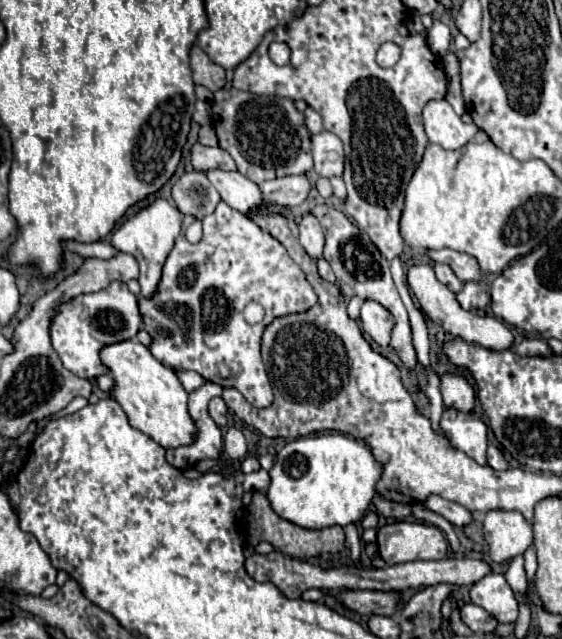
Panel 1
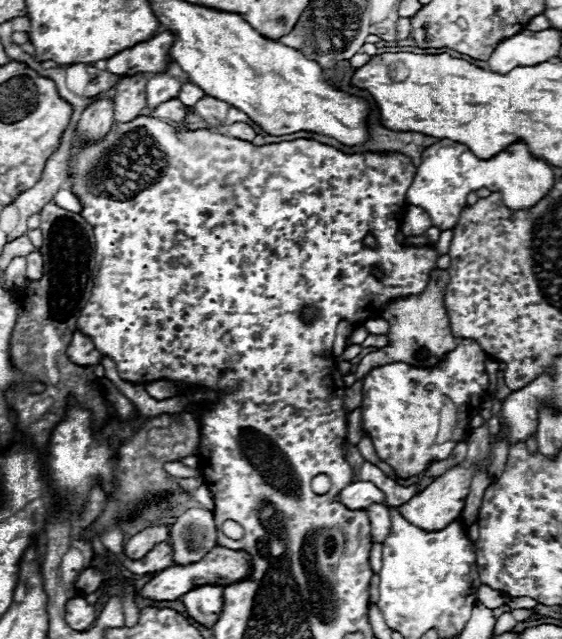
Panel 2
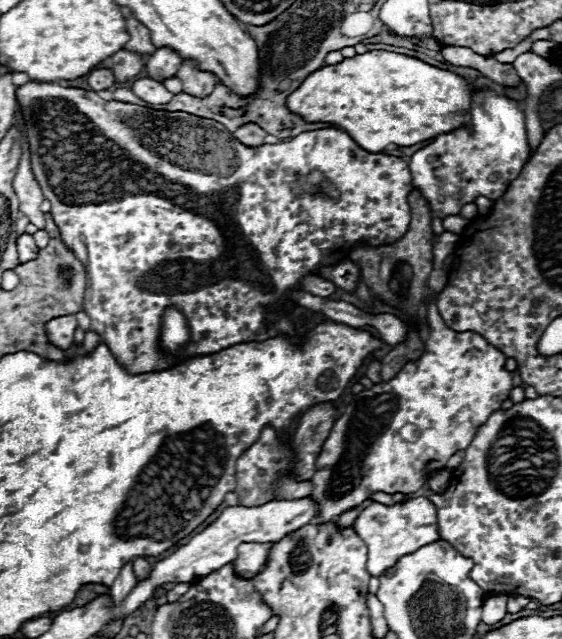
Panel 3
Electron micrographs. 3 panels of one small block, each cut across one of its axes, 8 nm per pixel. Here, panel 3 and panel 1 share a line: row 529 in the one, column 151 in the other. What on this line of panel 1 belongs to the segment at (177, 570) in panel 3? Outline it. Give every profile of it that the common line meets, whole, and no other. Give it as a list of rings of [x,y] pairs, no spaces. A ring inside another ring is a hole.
[[[156,200],[148,208],[132,216],[128,222],[124,222],[114,232],[112,246],[118,248],[120,252],[132,254],[140,266],[138,282],[142,286],[142,292],[140,292],[142,298],[150,298],[154,296],[154,292],[158,292],[158,280],[162,278],[162,266],[166,262],[166,256],[170,254],[178,234],[182,232],[180,224],[182,224],[182,212],[178,212],[178,208],[174,208],[174,204],[168,200]]]

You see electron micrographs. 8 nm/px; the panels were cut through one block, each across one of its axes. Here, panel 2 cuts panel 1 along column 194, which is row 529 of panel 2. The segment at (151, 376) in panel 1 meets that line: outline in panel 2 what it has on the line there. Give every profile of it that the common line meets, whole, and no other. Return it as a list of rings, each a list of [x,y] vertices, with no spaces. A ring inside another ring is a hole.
[[[460,464],[460,466],[454,466],[450,470],[446,470],[440,478],[436,478],[424,492],[420,492],[418,496],[412,496],[404,506],[400,506],[400,514],[410,522],[410,524],[416,524],[418,528],[424,528],[424,530],[436,530],[436,528],[444,528],[448,522],[456,520],[462,510],[464,510],[464,504],[466,504],[466,496],[468,496],[468,490],[470,490],[470,482],[476,474],[476,466],[474,464]]]

